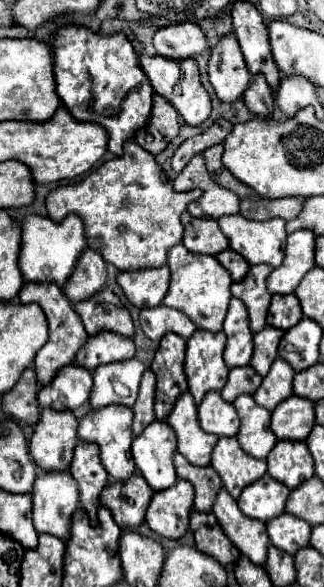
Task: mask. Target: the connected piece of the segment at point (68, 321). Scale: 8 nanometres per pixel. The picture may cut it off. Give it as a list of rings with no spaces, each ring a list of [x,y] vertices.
[[[24,283],[24,287],[20,289],[18,299],[20,299],[20,303],[38,303],[42,307],[42,311],[46,313],[48,327],[50,327],[50,337],[48,337],[48,343],[38,351],[38,355],[34,359],[34,367],[36,367],[38,383],[48,385],[56,377],[58,369],[74,363],[76,353],[88,341],[88,335],[84,331],[84,325],[82,325],[78,313],[72,309],[68,297],[62,293],[62,289],[58,289],[58,285],[30,285],[30,283]]]

